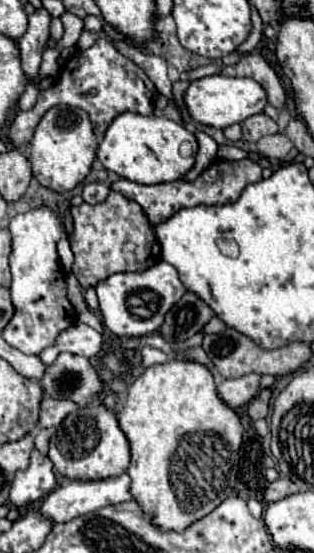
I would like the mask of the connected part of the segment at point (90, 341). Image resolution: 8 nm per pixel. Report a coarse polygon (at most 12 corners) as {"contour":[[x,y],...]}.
{"contour":[[83,322],[63,330],[39,356],[53,364],[61,352],[91,358],[101,334]]}

